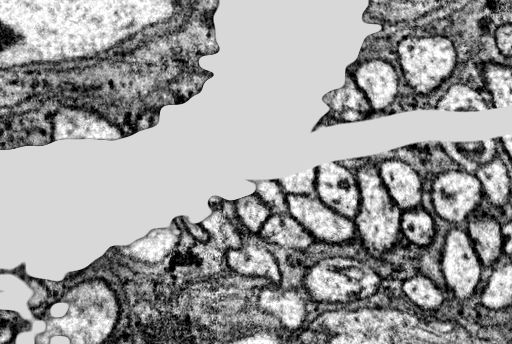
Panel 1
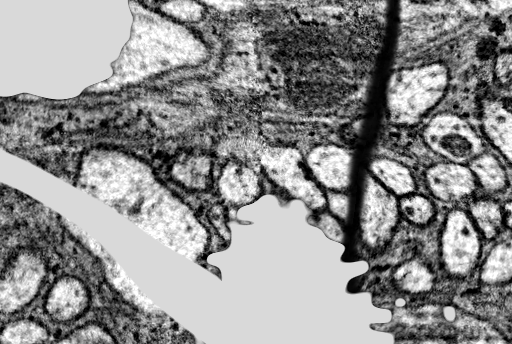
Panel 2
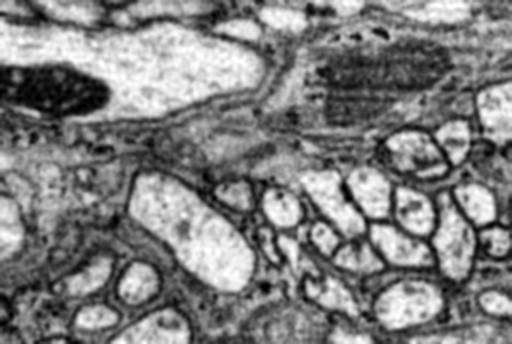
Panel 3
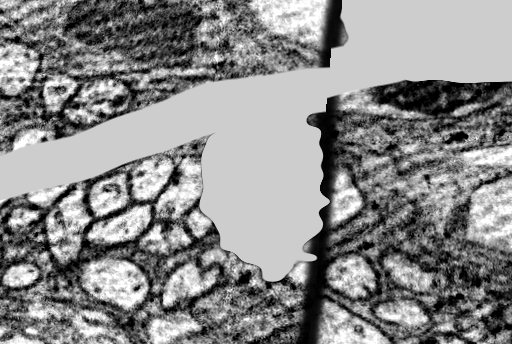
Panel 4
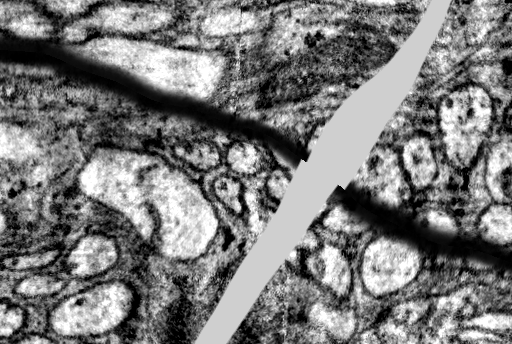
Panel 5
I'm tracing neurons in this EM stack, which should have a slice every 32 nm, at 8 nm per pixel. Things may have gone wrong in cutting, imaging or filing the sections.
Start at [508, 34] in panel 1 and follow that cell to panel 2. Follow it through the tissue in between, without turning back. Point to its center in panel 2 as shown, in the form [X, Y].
[506, 67]

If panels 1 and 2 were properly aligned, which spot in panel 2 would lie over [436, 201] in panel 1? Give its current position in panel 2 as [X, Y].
[430, 186]

